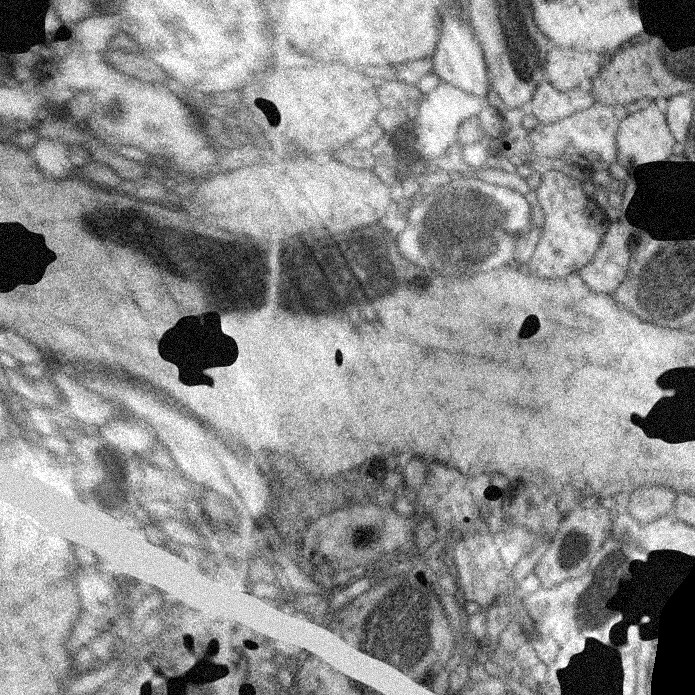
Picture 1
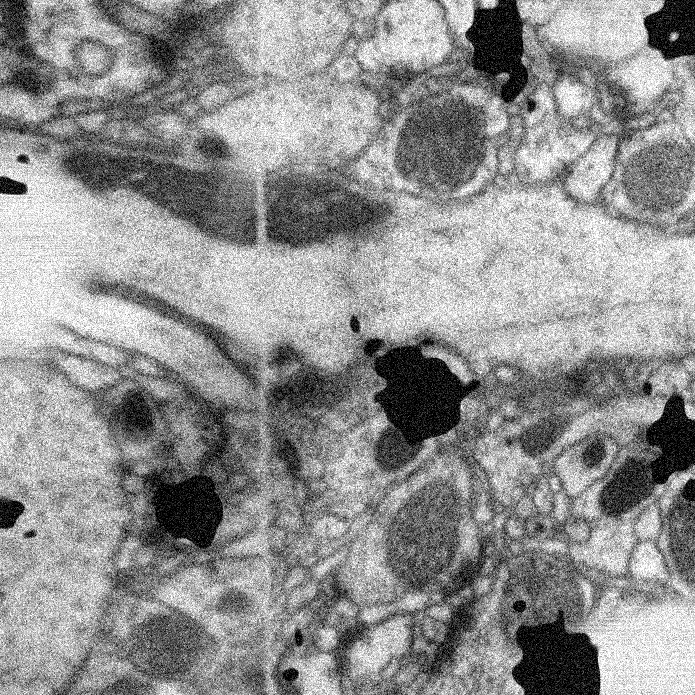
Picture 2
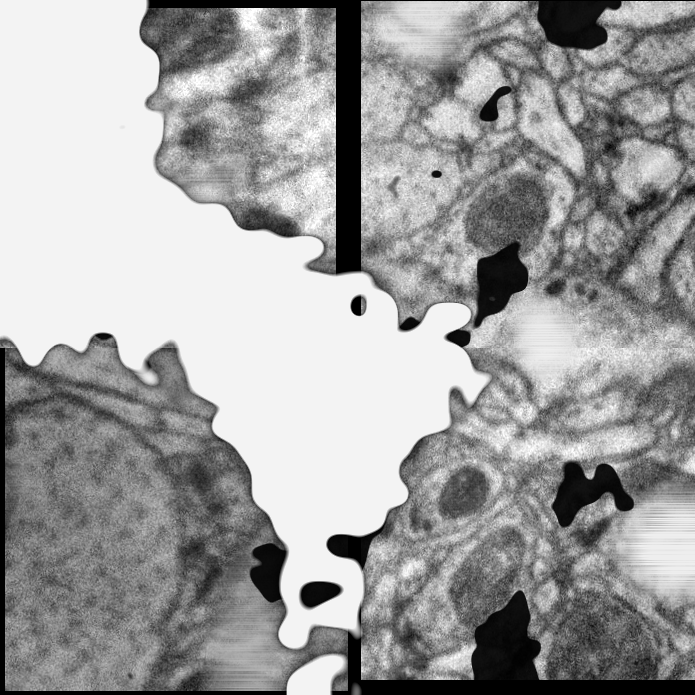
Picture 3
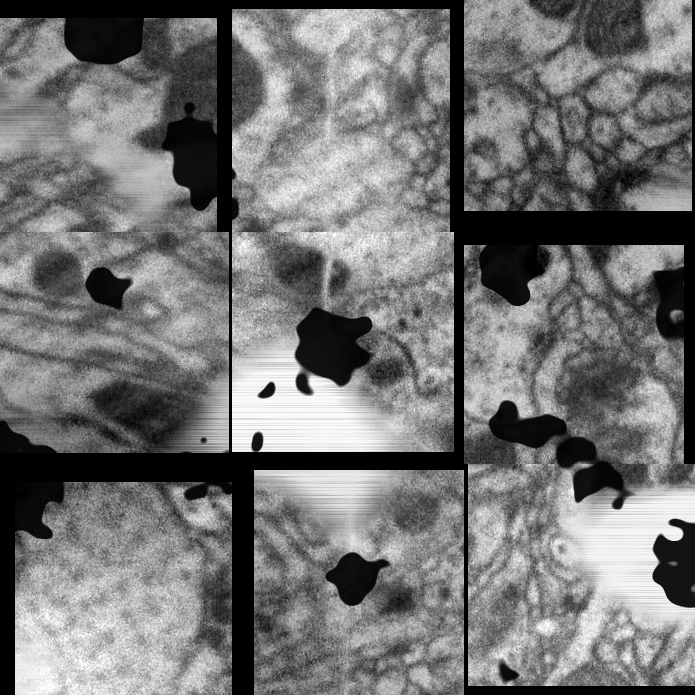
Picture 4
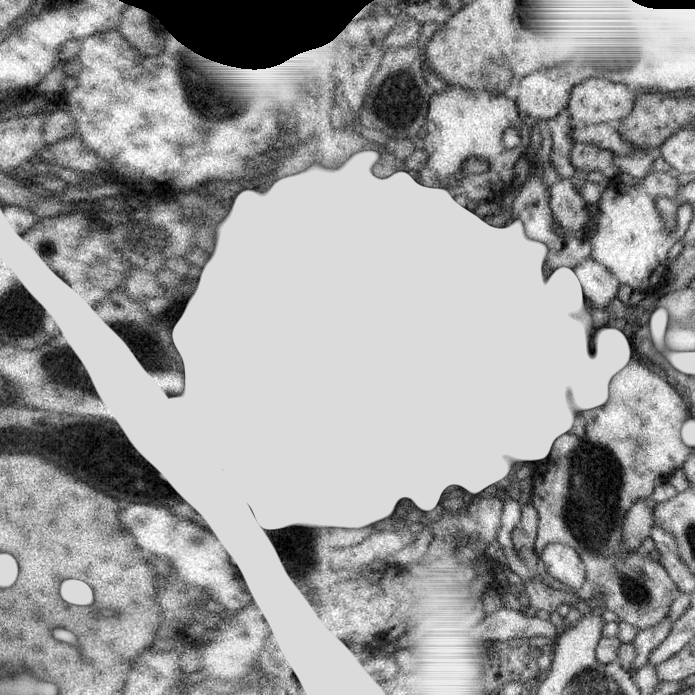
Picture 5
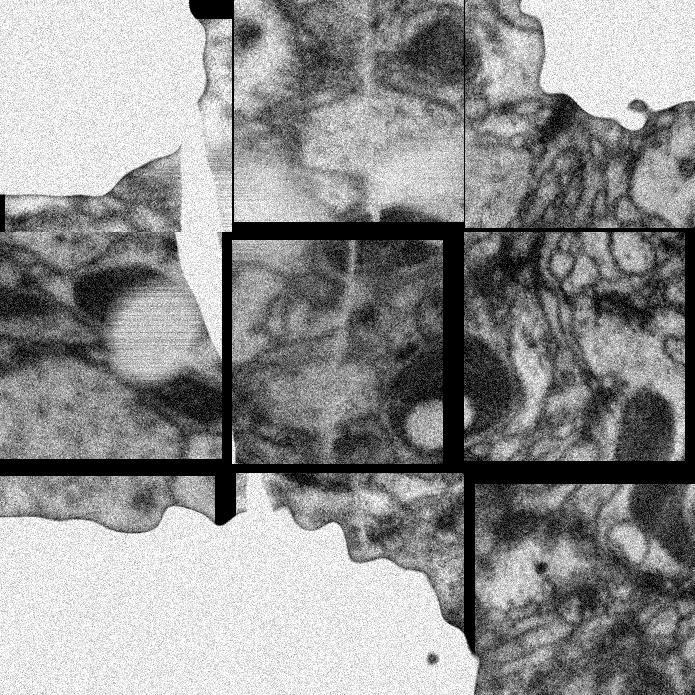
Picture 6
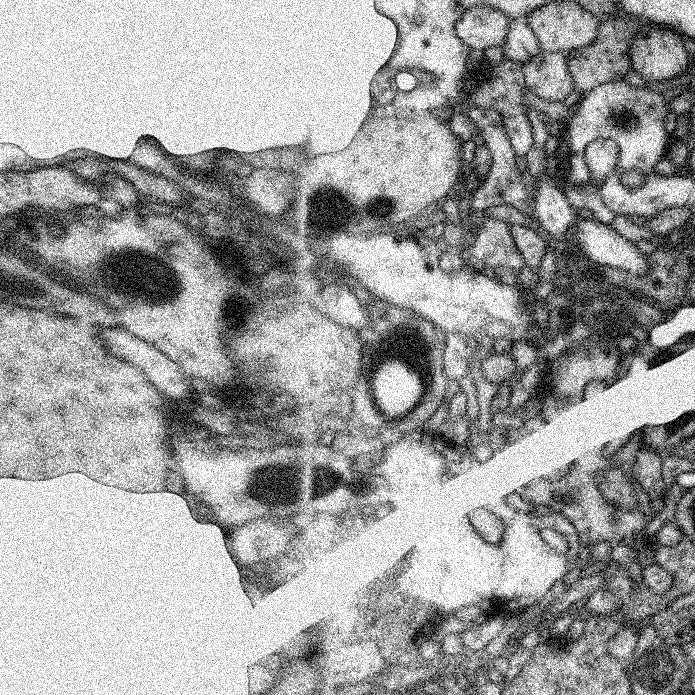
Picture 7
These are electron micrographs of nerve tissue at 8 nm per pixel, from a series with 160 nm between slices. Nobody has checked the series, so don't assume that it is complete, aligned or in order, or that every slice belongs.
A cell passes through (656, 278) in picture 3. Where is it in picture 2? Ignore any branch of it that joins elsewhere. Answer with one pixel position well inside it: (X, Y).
(584, 181)

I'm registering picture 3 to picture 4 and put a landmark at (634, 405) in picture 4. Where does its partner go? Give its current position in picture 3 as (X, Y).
(641, 326)

